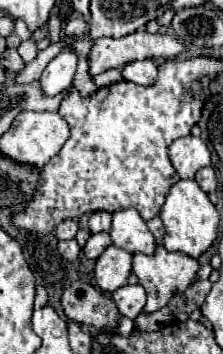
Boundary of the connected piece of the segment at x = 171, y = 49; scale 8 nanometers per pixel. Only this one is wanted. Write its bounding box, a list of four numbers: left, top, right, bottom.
[89,27,185,77]

